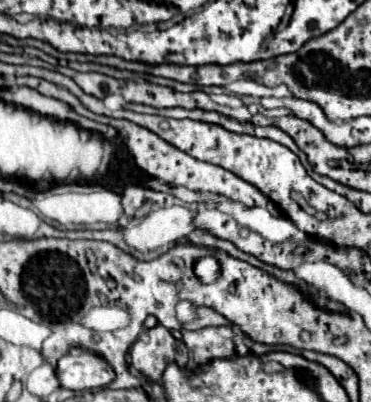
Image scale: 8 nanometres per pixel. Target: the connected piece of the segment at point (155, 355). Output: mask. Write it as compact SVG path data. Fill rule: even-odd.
M156 325L148 331L148 341L136 341L130 349L132 367L142 373L150 381L162 381L162 371L170 363L186 365L188 363L188 349L182 341L174 339L172 333Z

